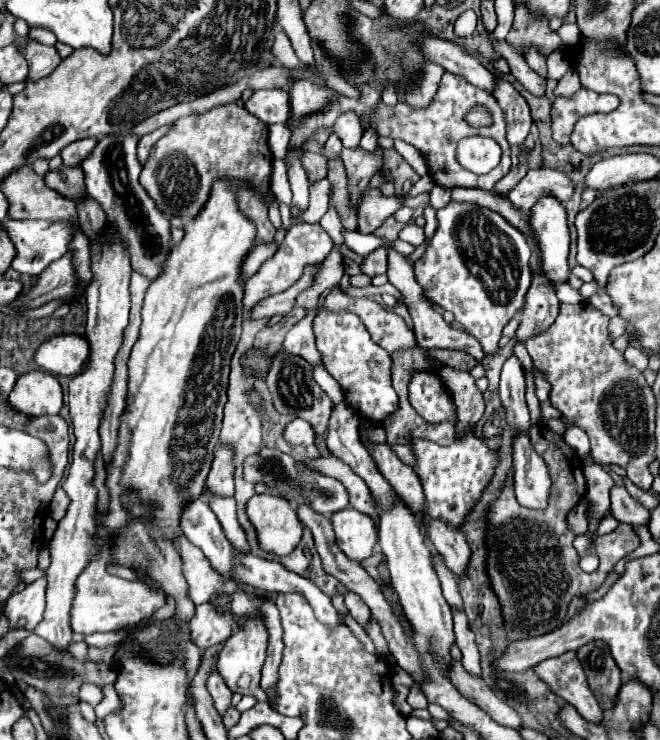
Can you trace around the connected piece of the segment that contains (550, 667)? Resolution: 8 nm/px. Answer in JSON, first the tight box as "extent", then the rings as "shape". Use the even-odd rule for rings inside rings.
{"extent":[536,652,604,724],"shape":[[[576,652],[548,658],[536,666],[536,674],[550,686],[550,690],[572,704],[580,716],[592,724],[604,722],[604,710],[590,692],[584,670],[576,660]]]}

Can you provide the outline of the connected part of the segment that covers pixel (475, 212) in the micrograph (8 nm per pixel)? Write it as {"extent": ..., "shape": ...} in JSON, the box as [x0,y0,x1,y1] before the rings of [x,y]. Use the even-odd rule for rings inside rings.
{"extent":[414,200,532,354],"shape":[[[452,200],[446,208],[438,210],[436,234],[424,256],[414,262],[416,282],[424,288],[424,296],[428,296],[428,300],[454,315],[466,332],[482,344],[482,350],[486,354],[498,354],[502,330],[524,306],[524,296],[528,292],[528,286],[532,284],[532,270],[528,268],[530,250],[532,248],[528,246],[526,236],[518,228],[512,228],[498,212]]]}

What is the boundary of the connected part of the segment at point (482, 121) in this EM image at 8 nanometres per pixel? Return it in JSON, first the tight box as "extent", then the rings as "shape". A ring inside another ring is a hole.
{"extent":[466,108,492,126],"shape":[[[474,108],[474,110],[466,116],[466,120],[468,120],[472,126],[488,126],[488,124],[492,124],[488,112],[482,110],[482,108]]]}

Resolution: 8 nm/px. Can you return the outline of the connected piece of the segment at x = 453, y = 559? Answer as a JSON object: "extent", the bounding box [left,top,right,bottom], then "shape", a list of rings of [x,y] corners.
{"extent":[424,516,472,576],"shape":[[[424,516],[424,528],[428,540],[434,544],[434,550],[444,558],[444,564],[456,576],[462,576],[468,570],[468,560],[472,554],[464,532],[450,528],[440,520],[430,520],[428,516]]]}

